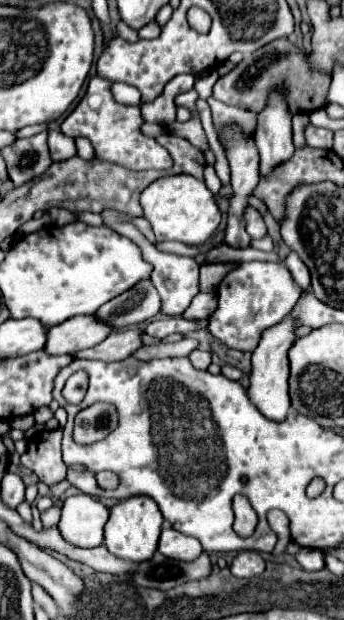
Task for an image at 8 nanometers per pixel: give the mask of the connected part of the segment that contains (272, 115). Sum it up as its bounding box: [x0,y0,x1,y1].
[253,92,293,176]

